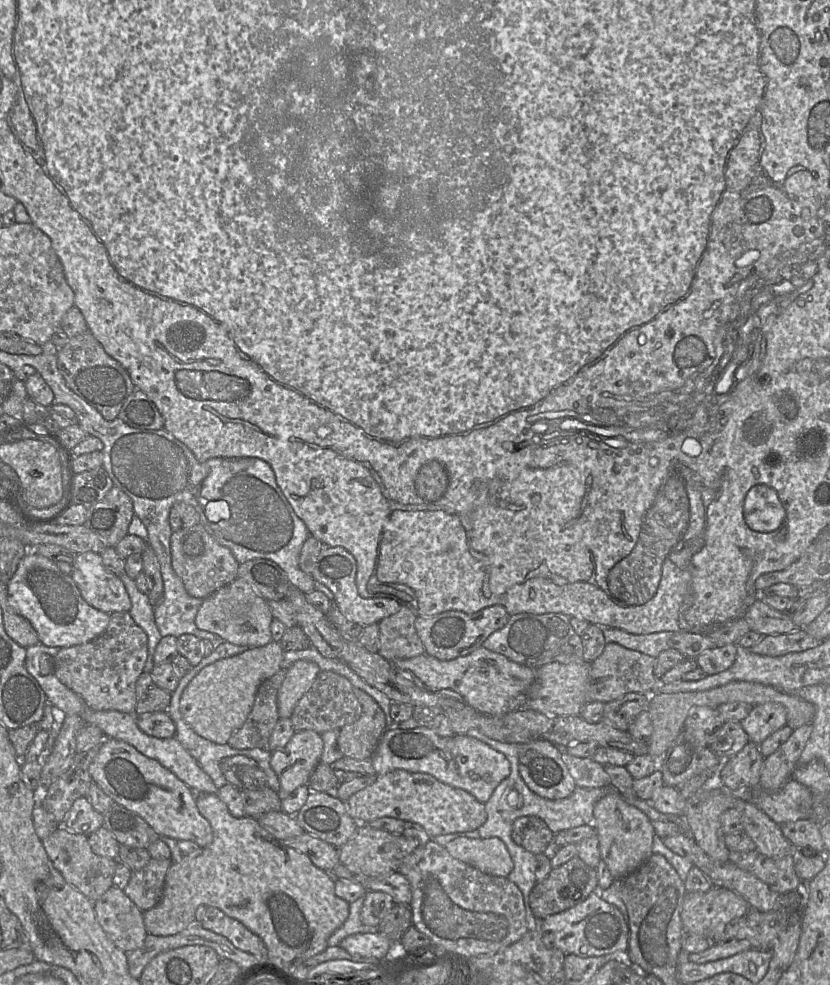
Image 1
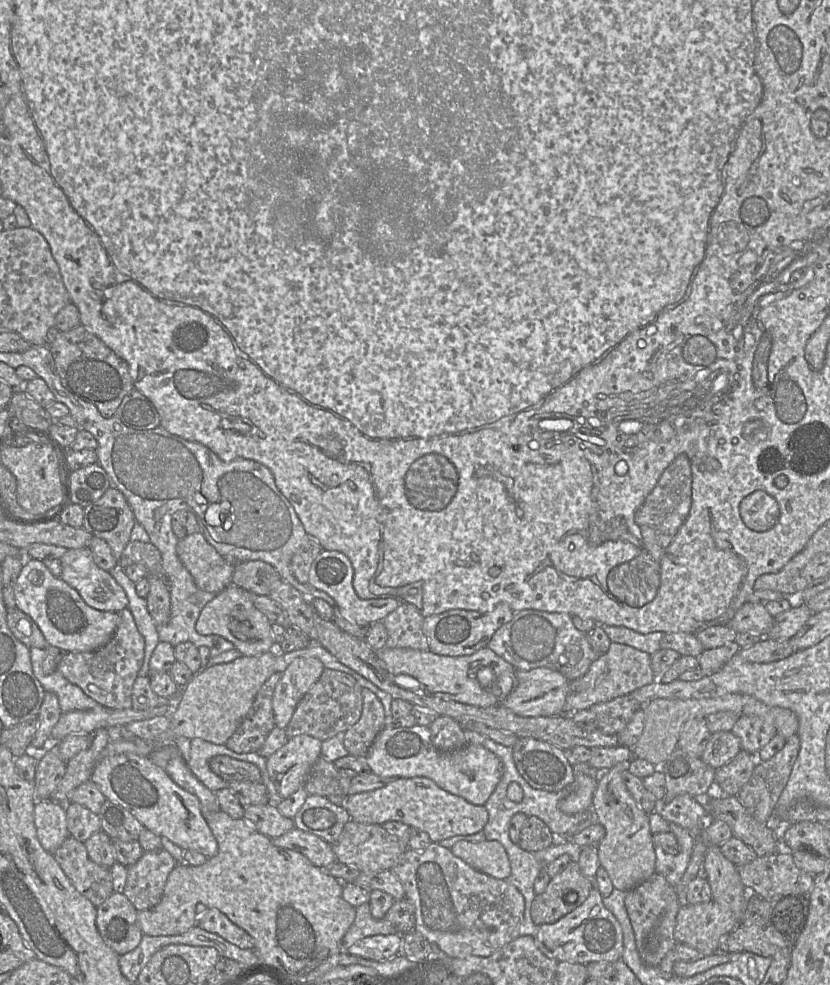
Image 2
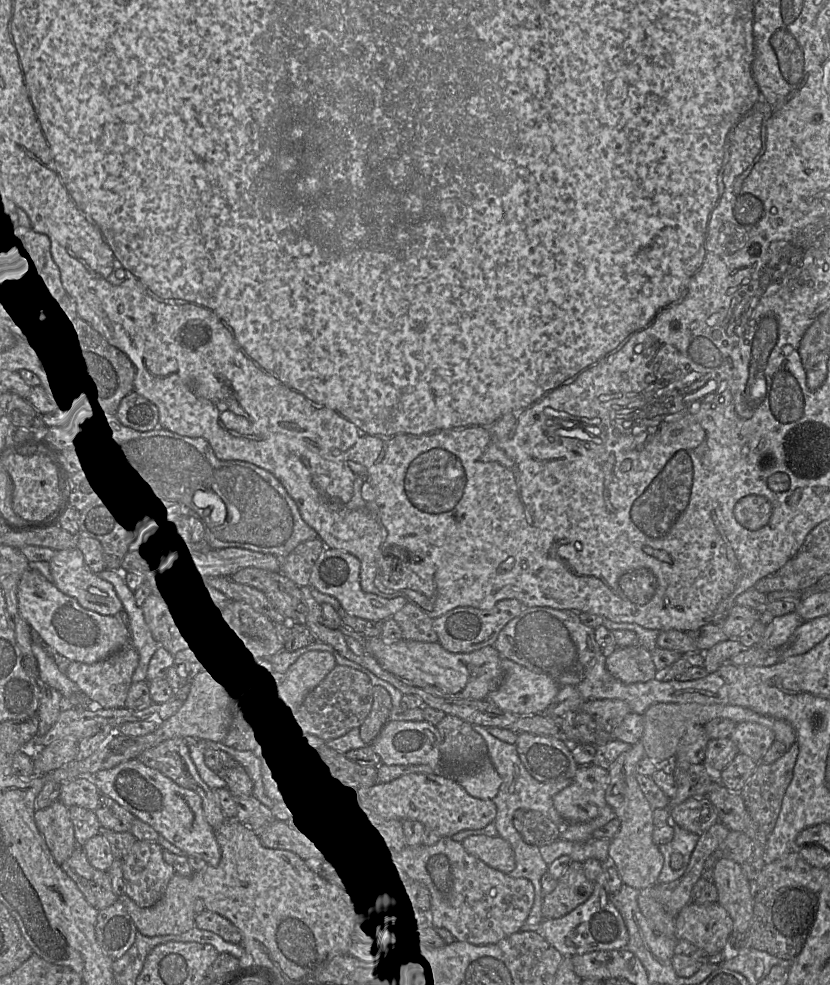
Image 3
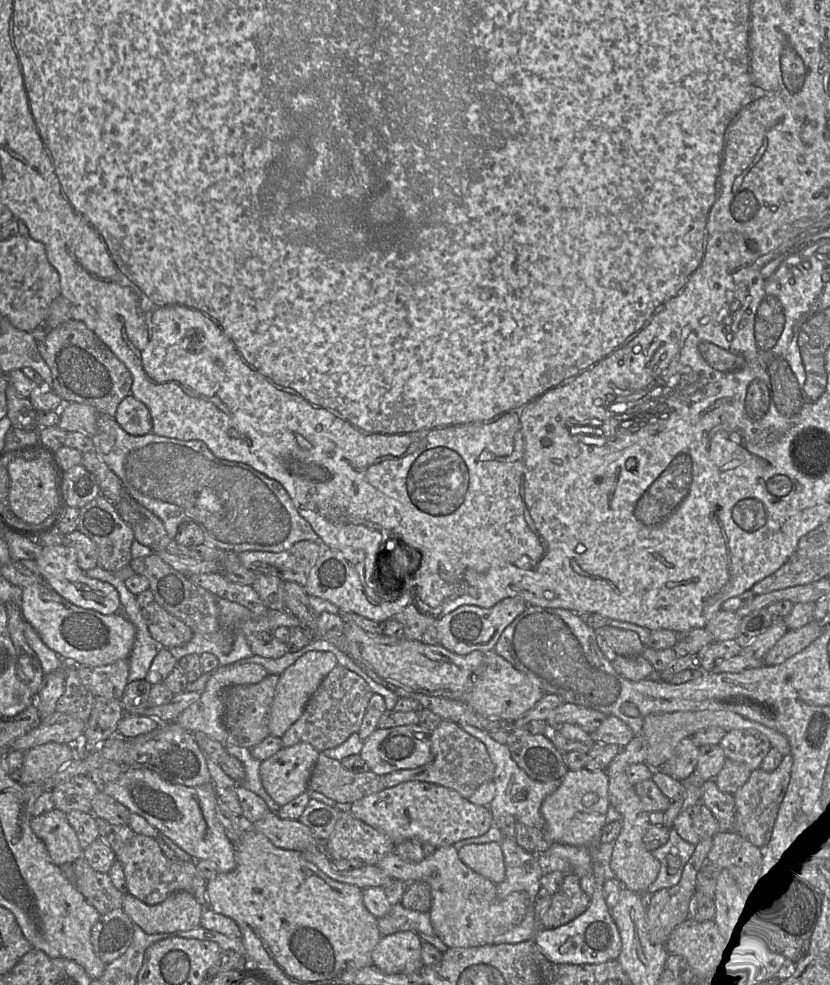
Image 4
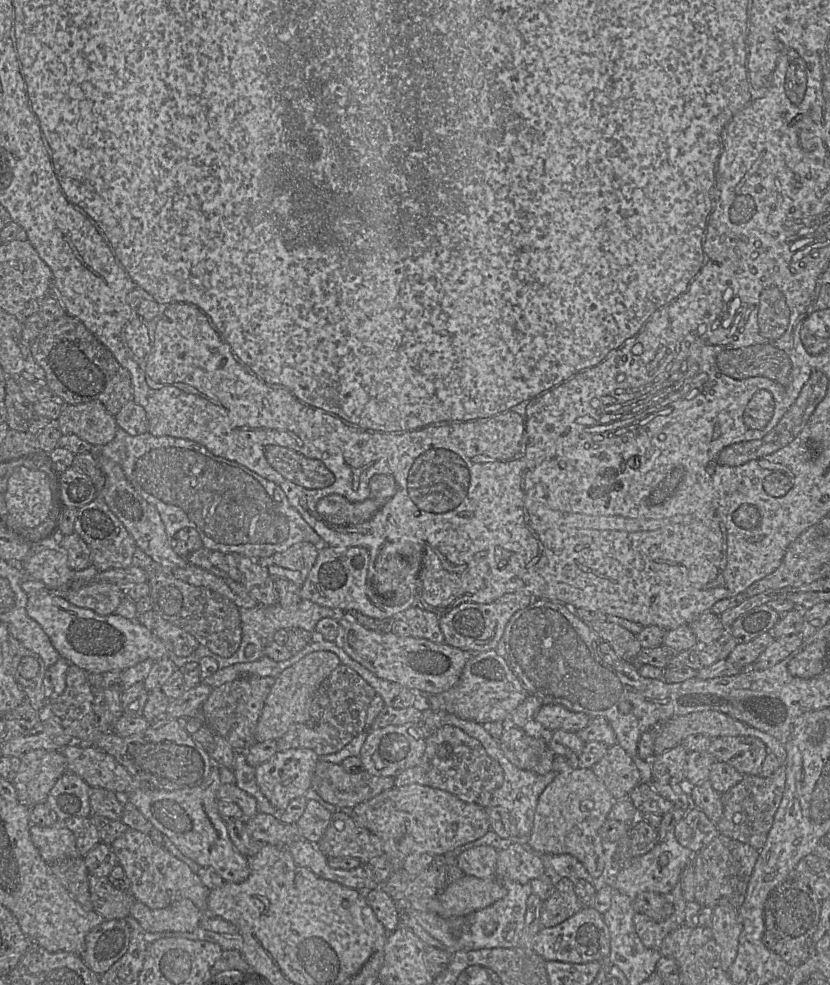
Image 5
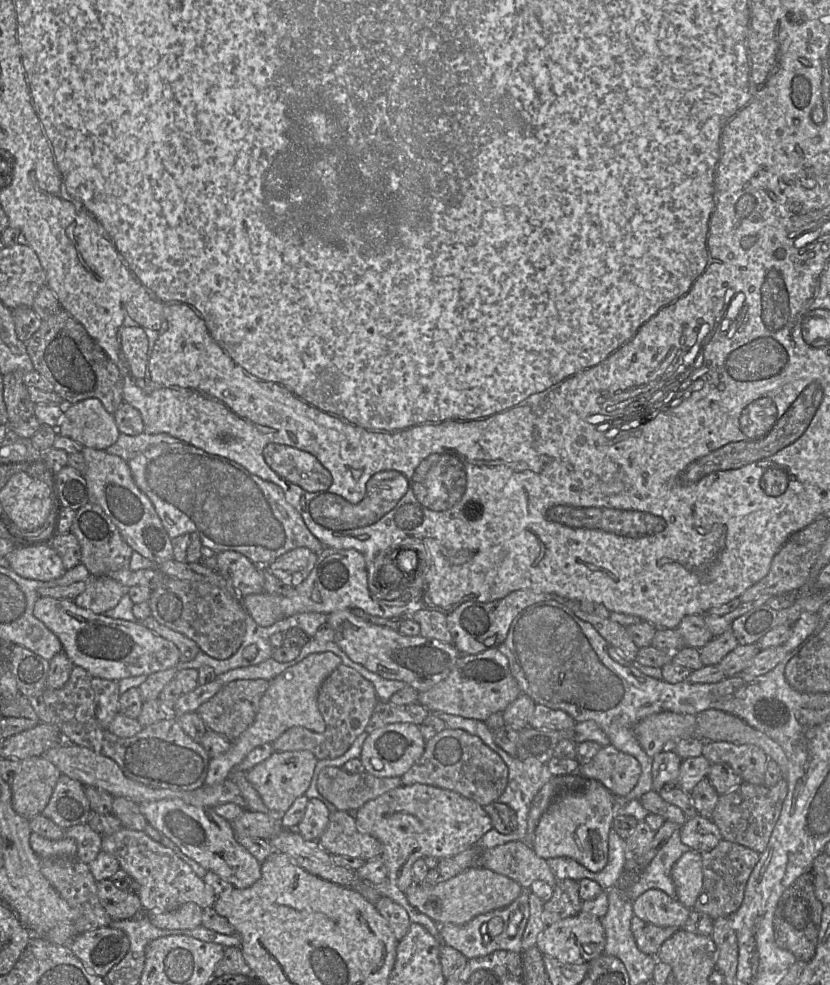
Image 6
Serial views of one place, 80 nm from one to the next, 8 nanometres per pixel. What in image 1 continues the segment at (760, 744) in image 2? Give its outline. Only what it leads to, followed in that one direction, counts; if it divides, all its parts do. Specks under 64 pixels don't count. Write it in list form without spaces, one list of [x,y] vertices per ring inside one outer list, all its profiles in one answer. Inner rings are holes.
[[[764,703],[753,706],[740,722],[749,736],[749,741],[760,745],[768,736],[787,725],[787,713],[779,703]]]

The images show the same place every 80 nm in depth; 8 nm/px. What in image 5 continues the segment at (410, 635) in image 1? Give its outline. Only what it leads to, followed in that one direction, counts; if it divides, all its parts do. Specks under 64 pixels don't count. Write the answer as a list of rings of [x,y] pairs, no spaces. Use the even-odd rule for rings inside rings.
[[[411,606],[401,616],[409,625],[411,636],[430,640],[436,644],[444,643],[444,636],[439,626],[440,617],[419,606]]]

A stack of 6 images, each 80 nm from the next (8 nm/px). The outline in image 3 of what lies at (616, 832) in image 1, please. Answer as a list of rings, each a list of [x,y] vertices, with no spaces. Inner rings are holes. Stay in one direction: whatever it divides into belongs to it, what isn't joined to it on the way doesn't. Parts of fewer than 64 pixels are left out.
[[[639,741],[623,752],[607,771],[605,799],[620,821],[620,828],[608,843],[607,868],[617,875],[620,885],[635,891],[649,891],[655,886],[663,867],[664,858],[652,841],[653,810],[640,790],[635,767],[645,757]]]

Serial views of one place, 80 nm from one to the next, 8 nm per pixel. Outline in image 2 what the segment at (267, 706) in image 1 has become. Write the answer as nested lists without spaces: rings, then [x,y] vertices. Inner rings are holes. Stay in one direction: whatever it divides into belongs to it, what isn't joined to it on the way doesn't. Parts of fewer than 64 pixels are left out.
[[[274,673],[261,686],[253,705],[233,735],[225,743],[236,753],[258,752],[275,727],[273,694],[282,673]]]

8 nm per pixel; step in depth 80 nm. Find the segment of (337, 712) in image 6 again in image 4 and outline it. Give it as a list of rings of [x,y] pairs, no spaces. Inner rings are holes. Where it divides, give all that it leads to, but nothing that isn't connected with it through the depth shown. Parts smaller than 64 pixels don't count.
[[[337,664],[310,697],[300,718],[281,738],[283,747],[306,742],[321,753],[341,745],[353,733],[359,731],[373,694],[361,676]]]

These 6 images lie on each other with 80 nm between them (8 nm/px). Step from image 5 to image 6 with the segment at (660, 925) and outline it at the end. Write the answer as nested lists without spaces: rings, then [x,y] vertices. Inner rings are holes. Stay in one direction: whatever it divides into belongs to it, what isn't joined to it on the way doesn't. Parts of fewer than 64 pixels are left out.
[[[633,916],[631,931],[638,949],[648,955],[657,956],[662,944],[679,930],[676,927],[660,927]]]

